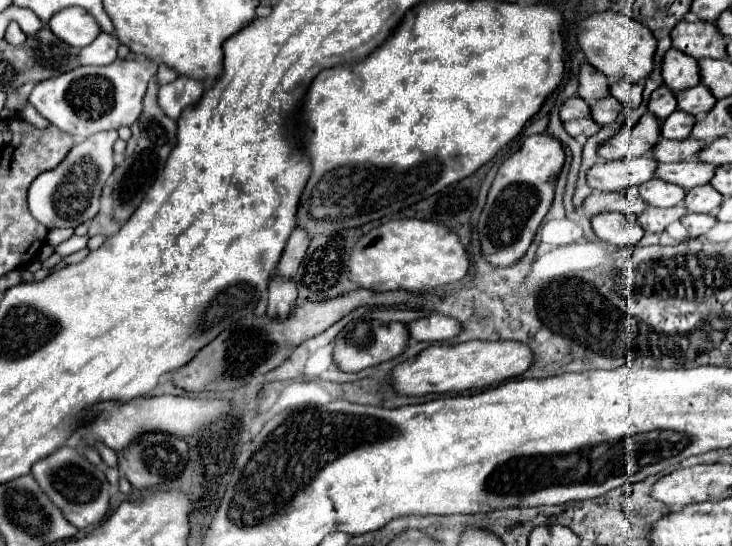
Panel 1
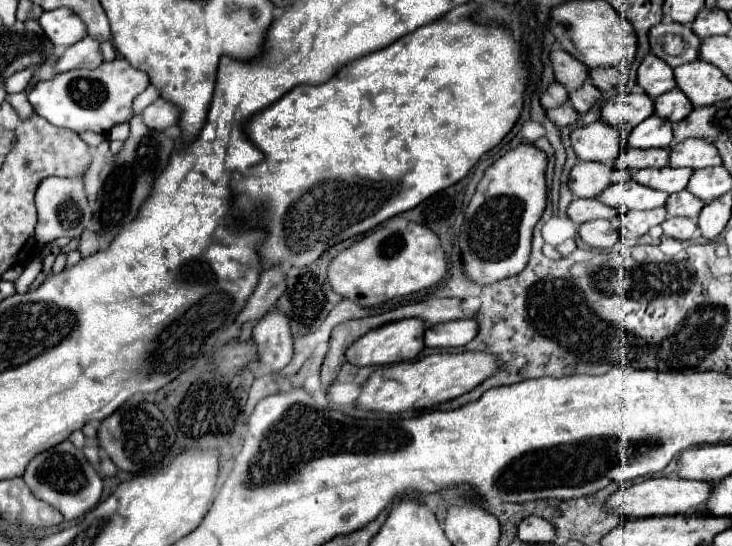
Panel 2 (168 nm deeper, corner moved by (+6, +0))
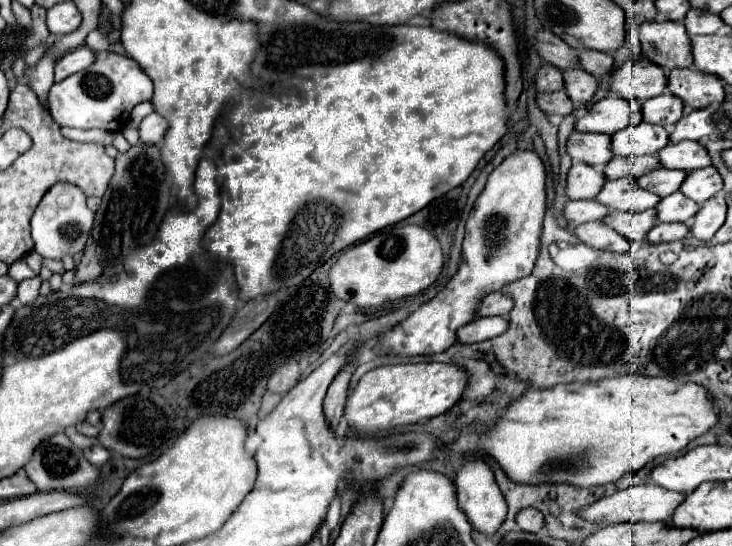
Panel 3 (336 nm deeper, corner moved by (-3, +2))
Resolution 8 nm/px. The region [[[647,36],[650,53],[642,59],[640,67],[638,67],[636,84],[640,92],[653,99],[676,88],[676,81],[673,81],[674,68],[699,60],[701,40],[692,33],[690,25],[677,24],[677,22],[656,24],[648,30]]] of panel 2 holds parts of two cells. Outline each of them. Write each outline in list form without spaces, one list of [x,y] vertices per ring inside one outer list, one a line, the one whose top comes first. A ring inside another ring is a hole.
[[[659,23],[648,30],[647,36],[650,53],[672,69],[699,60],[701,40],[692,33],[690,25]]]
[[[652,53],[642,59],[636,72],[636,84],[640,92],[652,99],[676,88],[676,81],[673,81],[673,69]]]

